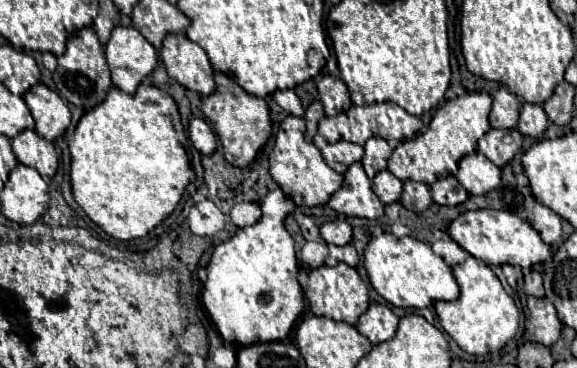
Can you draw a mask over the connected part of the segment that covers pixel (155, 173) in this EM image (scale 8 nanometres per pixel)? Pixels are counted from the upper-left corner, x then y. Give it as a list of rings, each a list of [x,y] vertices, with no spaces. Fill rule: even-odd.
[[[142,83],[134,95],[112,87],[106,99],[80,119],[68,145],[72,155],[70,179],[76,203],[98,227],[122,241],[144,237],[162,223],[176,209],[184,189],[194,179],[188,151],[184,147],[188,145],[188,139],[180,123],[178,107],[170,95],[150,83]]]

